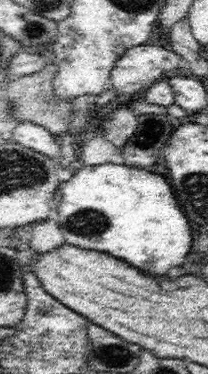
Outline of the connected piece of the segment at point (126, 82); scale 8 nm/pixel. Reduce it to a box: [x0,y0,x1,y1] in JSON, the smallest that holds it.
[110,44,182,99]

